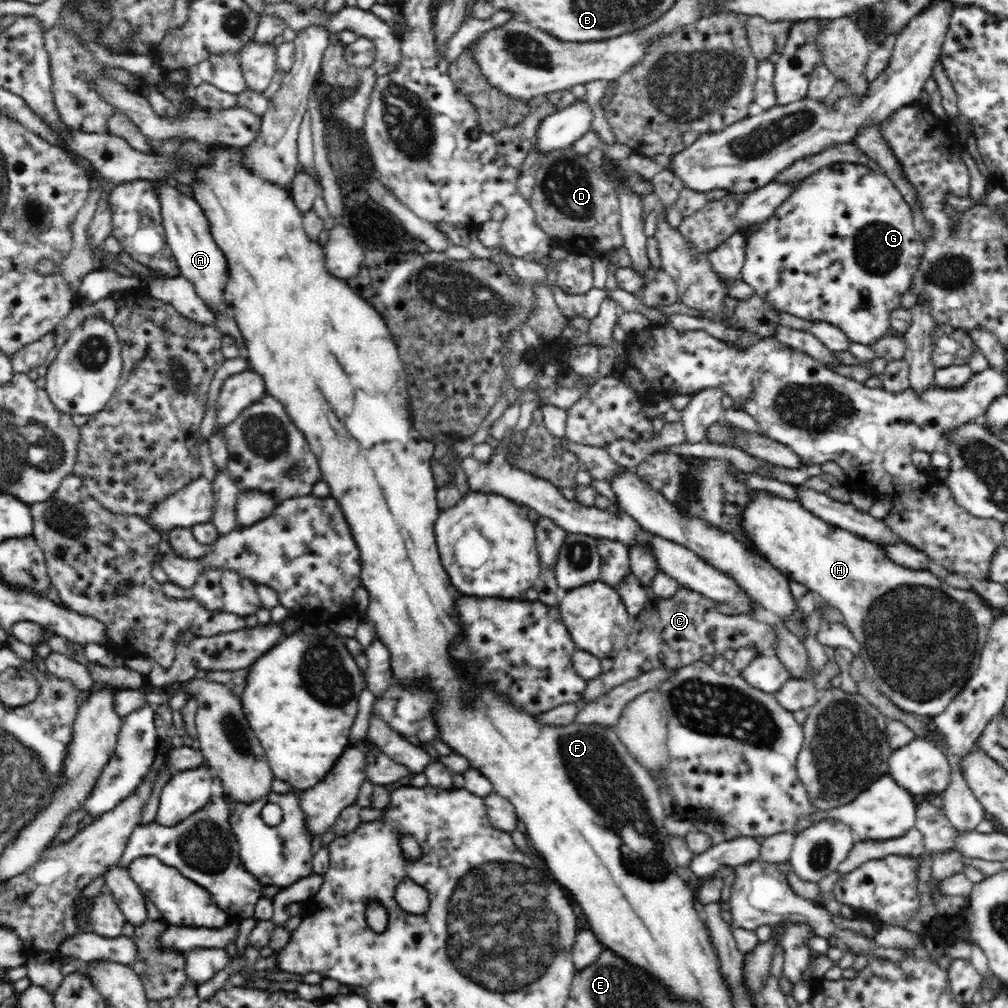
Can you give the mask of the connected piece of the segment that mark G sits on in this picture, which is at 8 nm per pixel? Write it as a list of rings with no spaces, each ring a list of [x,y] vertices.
[[[833,163],[804,178],[800,186],[793,190],[792,194],[776,208],[772,216],[764,221],[754,234],[750,234],[746,242],[741,278],[751,286],[756,295],[774,306],[778,312],[786,312],[810,322],[830,323],[842,330],[851,342],[860,342],[868,346],[880,340],[886,334],[886,330],[891,328],[890,316],[896,308],[900,308],[903,294],[910,290],[922,254],[922,244],[918,242],[917,232],[913,226],[912,210],[904,201],[902,194],[883,172],[871,170],[867,165],[857,163]]]

